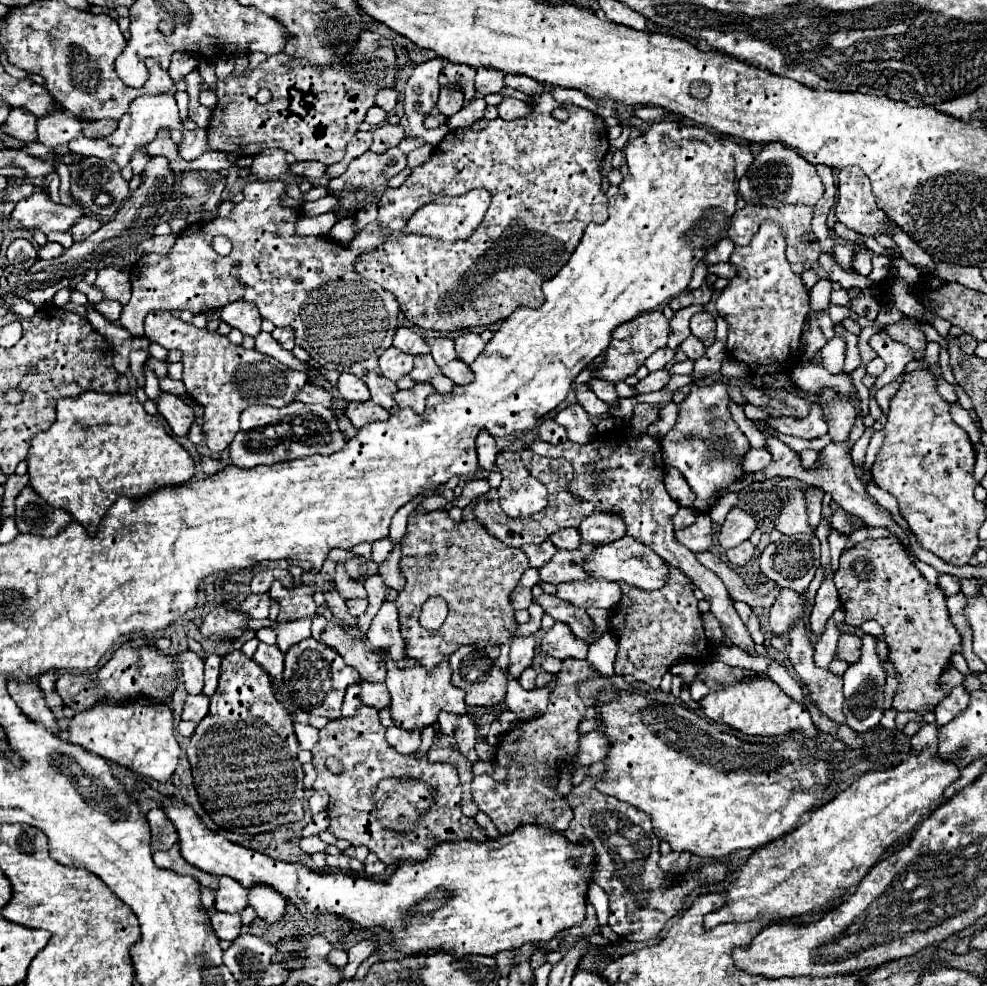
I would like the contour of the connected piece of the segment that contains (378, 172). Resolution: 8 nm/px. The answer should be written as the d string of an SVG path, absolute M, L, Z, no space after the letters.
M392 148L384 154L374 154L368 150L362 156L354 158L342 176L332 178L328 182L328 188L332 192L360 190L360 188L374 190L378 186L386 186L386 182L404 168L406 156L398 148Z

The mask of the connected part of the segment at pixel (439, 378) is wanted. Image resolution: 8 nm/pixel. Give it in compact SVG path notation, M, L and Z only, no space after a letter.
M430 354L414 358L414 368L412 368L410 376L414 378L414 382L428 382L428 384L432 384L436 392L452 392L454 386L456 386L456 384L452 384L452 380L448 380L442 374L440 366L432 360Z

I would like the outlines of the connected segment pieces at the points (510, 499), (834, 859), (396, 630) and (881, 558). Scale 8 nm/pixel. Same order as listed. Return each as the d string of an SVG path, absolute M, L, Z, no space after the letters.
M514 440L500 454L498 460L510 460L500 464L502 484L498 488L500 506L512 518L526 518L540 512L548 502L548 492L540 480L532 478L524 468L520 454L524 444Z
M924 748L920 754L908 756L902 764L890 770L862 774L850 788L842 790L836 798L814 810L808 822L754 850L754 854L736 872L732 872L728 888L720 892L726 902L718 910L704 916L704 928L710 930L724 922L750 922L764 916L802 916L836 900L836 896L848 894L870 872L874 864L890 854L890 846L894 846L894 842L904 842L914 832L918 822L926 818L935 806L944 802L946 786L950 786L958 778L960 768L956 766L956 762L940 758L930 748Z
M384 600L376 618L372 620L372 626L370 626L366 638L368 638L372 648L386 650L398 664L402 662L404 638L402 638L402 632L400 632L398 610L396 610L394 602Z
M878 538L878 540L866 540L862 544L856 544L848 550L842 552L840 556L840 568L834 572L834 584L840 594L840 602L844 606L846 614L846 624L850 626L860 626L864 620L872 618L880 622L884 628L886 644L888 644L888 658L894 662L898 674L900 674L900 688L894 696L894 708L900 710L914 710L918 714L924 714L928 708L934 708L946 694L938 688L940 684L940 672L946 668L950 662L950 656L954 652L960 652L960 634L952 626L948 618L948 608L946 608L946 596L940 588L930 588L922 574L916 570L916 566L910 562L908 554L902 550L900 542L896 538Z

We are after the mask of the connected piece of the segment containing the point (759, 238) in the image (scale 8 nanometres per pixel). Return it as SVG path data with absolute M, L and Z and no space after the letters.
M764 222L748 246L734 248L730 262L738 268L738 276L722 290L716 308L728 322L726 352L734 360L744 362L756 376L782 374L790 380L800 360L800 338L810 310L810 298L800 276L792 272L784 250L784 232L778 224Z

